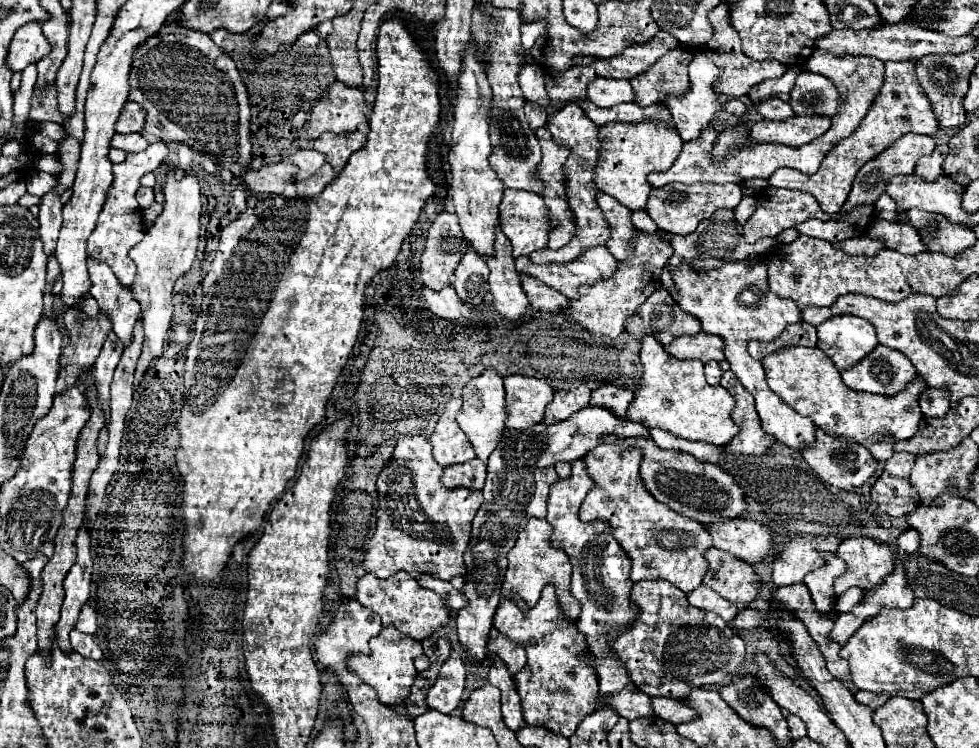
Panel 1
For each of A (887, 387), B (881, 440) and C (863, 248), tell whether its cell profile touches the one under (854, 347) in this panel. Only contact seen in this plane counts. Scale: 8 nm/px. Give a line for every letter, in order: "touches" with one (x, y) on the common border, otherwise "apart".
A: touches (861, 359)
B: touches (828, 357)
C: apart

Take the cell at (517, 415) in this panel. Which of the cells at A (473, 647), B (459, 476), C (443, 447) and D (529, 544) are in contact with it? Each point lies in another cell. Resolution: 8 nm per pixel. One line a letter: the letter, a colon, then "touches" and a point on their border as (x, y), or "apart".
A: touches (523, 427)
B: apart
C: apart
D: apart

